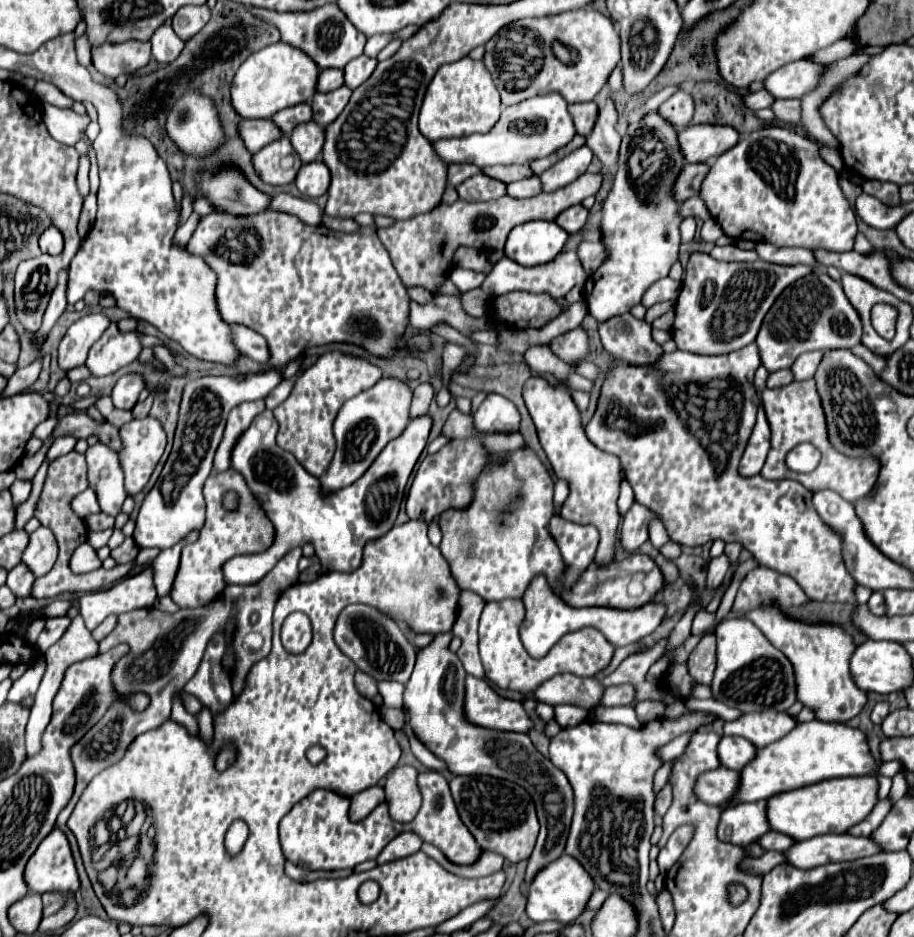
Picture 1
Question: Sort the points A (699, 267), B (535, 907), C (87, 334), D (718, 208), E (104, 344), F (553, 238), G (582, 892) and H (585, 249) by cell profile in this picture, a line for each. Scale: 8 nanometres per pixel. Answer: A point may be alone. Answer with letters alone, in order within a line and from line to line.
A
B G
C
D
E
F
H

